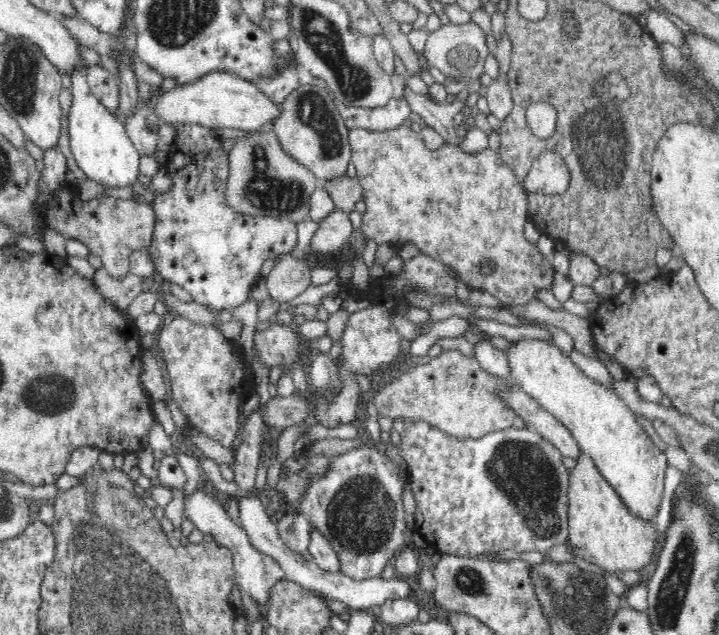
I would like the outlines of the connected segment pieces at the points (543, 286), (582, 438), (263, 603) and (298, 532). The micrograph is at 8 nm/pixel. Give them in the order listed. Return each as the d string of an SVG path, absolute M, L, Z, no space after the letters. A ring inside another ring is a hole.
M400 126L394 130L373 131L365 130L365 128L352 128L349 130L349 144L351 147L351 160L356 168L356 177L360 181L363 194L362 198L366 204L366 211L361 216L361 229L364 235L369 239L375 240L379 245L387 242L393 245L401 245L404 242L412 242L416 244L420 253L429 254L438 260L450 263L454 267L458 276L462 278L462 282L469 289L483 290L492 296L495 296L502 304L506 306L526 306L528 302L533 302L536 294L540 290L550 290L554 286L554 270L553 263L550 259L545 258L536 244L532 244L530 240L526 240L524 236L524 224L529 221L528 199L527 193L528 182L518 182L518 178L514 175L512 167L508 166L500 158L500 155L492 151L489 147L481 150L474 150L473 153L464 152L460 146L456 144L445 143L442 148L430 150L423 142L423 136L417 133L414 128ZM494 261L495 270L490 275L482 275L482 271L478 268L478 262Z
M514 340L504 353L510 361L510 380L571 432L581 452L594 461L628 513L634 518L654 520L664 494L667 458L653 445L625 401L614 389L594 382L554 341Z
M200 488L190 494L188 499L185 498L184 518L192 521L204 535L211 537L214 541L225 547L232 553L233 569L235 579L242 595L248 595L256 603L266 610L269 602L269 590L285 576L281 566L271 558L259 552L249 540L245 530L238 524L234 523L224 507L212 496L212 491Z
M300 512L288 513L277 522L282 541L294 552L304 553L311 542L311 529L313 526L309 519Z

